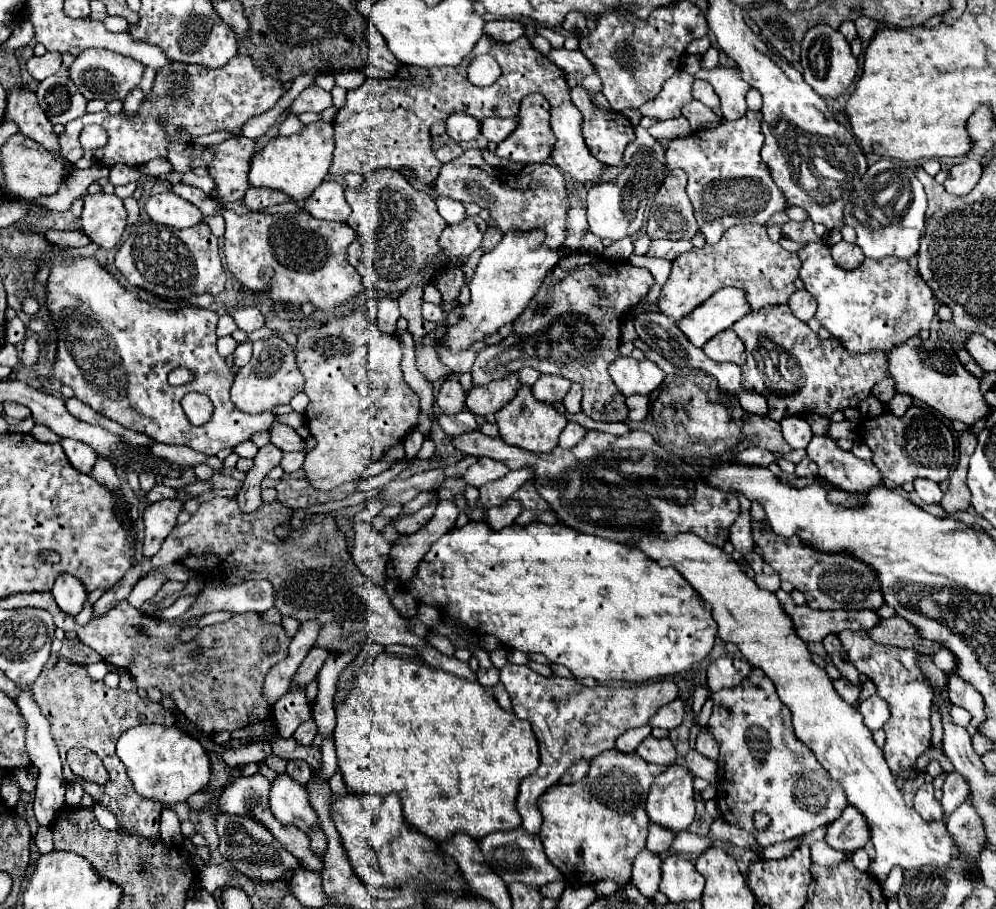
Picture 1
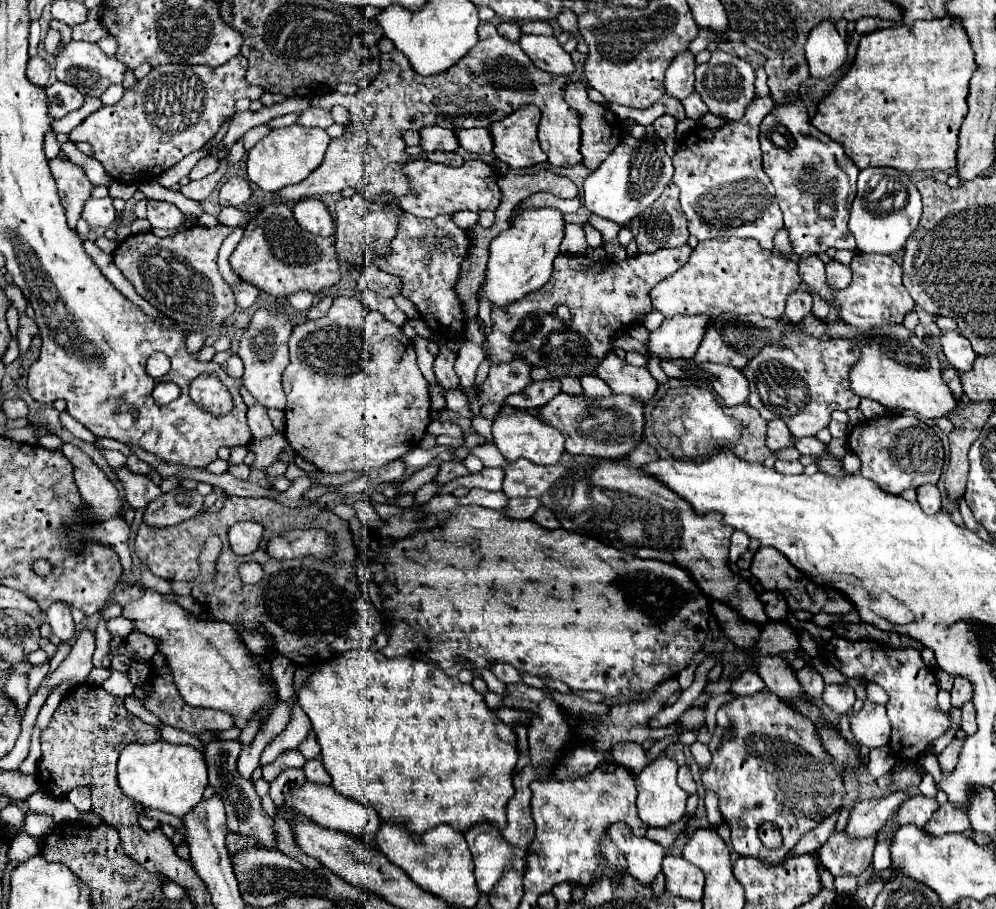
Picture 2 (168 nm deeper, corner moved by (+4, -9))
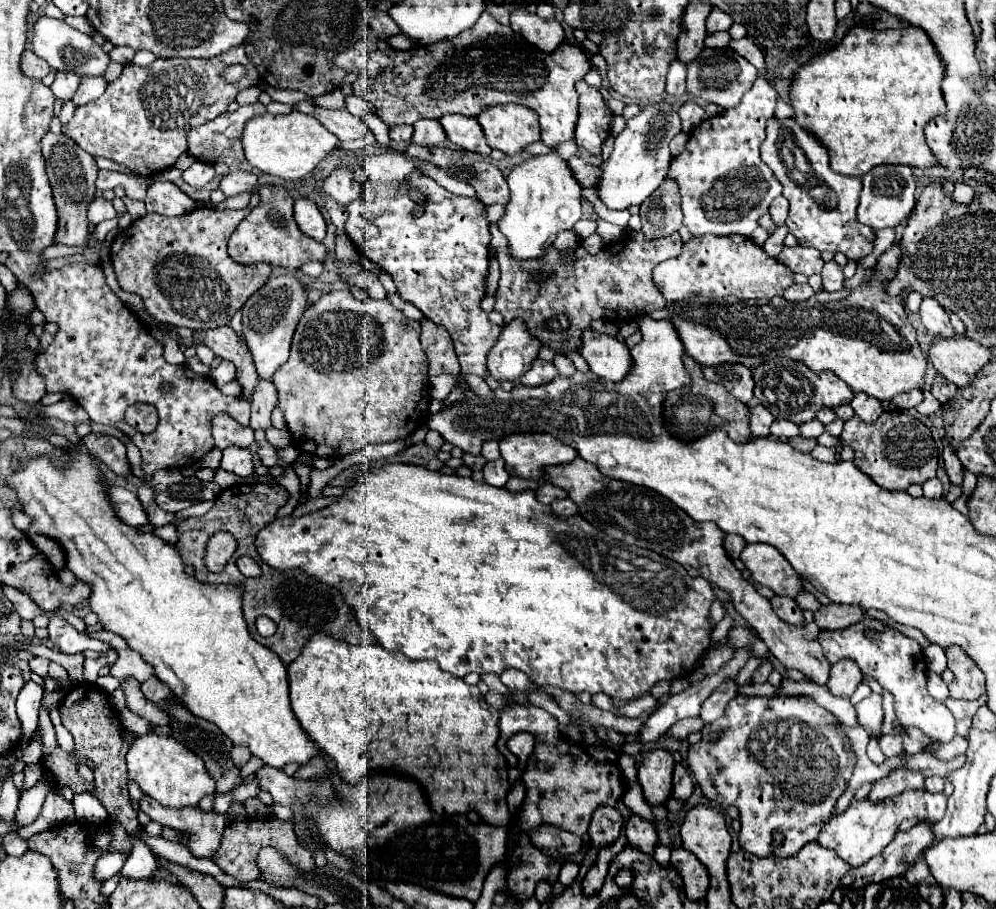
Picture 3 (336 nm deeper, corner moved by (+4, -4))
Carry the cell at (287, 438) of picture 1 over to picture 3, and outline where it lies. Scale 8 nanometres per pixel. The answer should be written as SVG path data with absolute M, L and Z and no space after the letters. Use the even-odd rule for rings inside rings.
M217 327L217 329L207 329L201 335L201 343L213 349L221 359L229 359L237 367L237 381L243 387L243 395L251 401L253 399L253 387L257 387L257 373L253 359L247 351L247 347L241 343L241 337L229 327Z

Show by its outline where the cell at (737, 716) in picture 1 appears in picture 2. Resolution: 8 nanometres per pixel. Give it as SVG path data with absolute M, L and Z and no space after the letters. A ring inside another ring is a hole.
M761 690L753 696L739 696L735 702L719 708L717 726L709 742L713 760L705 770L701 770L701 786L717 794L719 810L725 822L731 826L733 850L739 856L753 856L769 864L779 864L787 858L787 854L803 834L817 828L827 816L831 816L837 808L843 806L843 796L845 796L843 778L837 772L833 758L823 748L817 734L819 732L815 730L815 724L805 724L805 716L789 708L783 700L777 700L777 696L769 690ZM729 722L735 726L735 738L729 740L727 744L719 744L719 738L723 730L729 726ZM763 822L773 822L781 828L783 834L781 848L767 850L765 846L761 846L757 830Z

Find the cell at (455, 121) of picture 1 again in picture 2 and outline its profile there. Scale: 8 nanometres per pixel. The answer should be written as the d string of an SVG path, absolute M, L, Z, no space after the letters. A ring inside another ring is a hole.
M425 126L421 128L421 148L423 152L435 152L435 150L445 150L445 152L455 152L459 148L457 136L449 128L441 126Z

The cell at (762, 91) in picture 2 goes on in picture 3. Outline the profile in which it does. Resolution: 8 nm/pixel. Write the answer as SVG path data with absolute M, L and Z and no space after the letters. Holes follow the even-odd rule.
M743 37L743 39L739 39L739 41L731 39L729 47L731 47L735 53L739 53L741 57L745 57L749 63L753 63L759 71L765 71L763 53L761 53L761 49L755 45L753 39L749 39L749 37Z

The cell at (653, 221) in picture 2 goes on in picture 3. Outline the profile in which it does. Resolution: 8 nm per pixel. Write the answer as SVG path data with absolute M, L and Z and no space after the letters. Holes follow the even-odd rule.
M665 179L661 187L641 203L641 233L645 239L661 239L681 229L683 213L681 213L681 197L679 187L673 179Z

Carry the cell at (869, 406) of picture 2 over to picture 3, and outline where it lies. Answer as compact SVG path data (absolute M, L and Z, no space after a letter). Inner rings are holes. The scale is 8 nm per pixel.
M857 393L849 405L855 409L857 417L861 417L863 421L877 421L877 417L883 413L881 401L877 401L875 397L869 397L865 393Z

